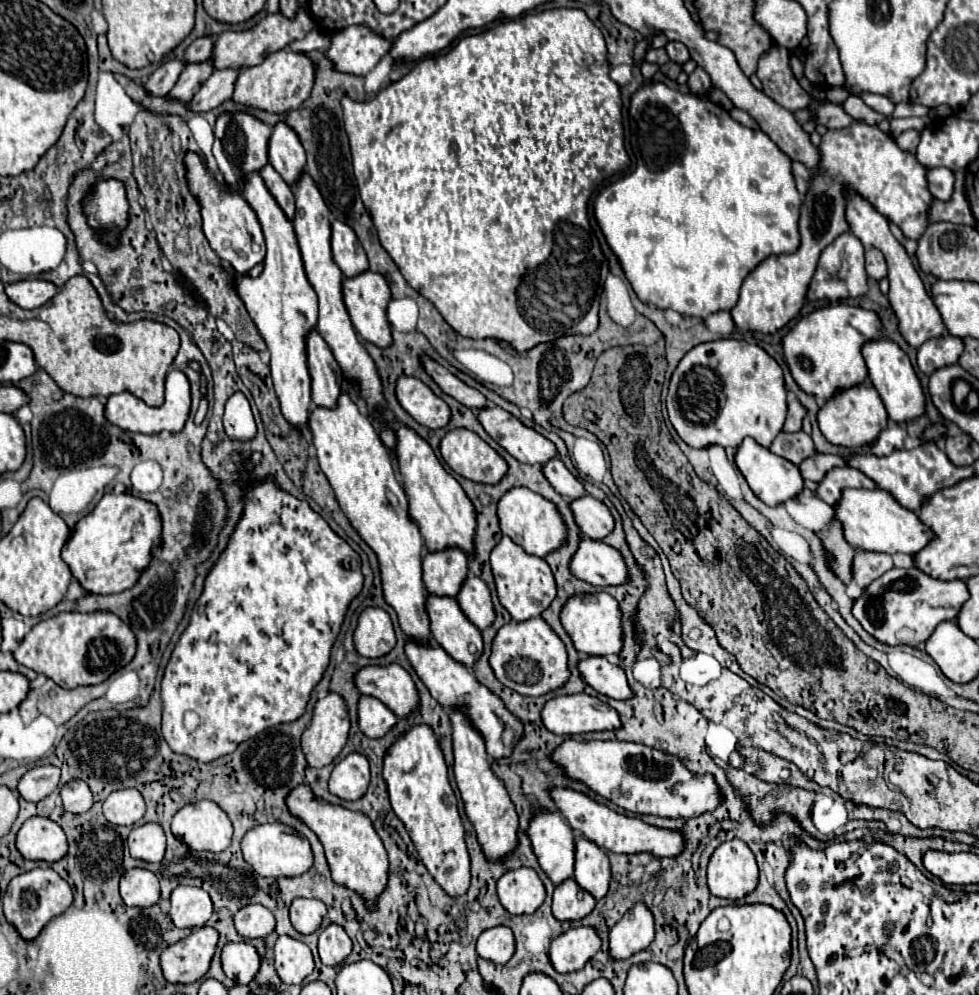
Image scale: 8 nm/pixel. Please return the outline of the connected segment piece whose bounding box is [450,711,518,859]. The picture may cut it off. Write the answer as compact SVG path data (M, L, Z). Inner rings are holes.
M452 711L450 721L454 729L454 735L452 735L454 737L454 759L456 759L454 775L456 775L456 783L462 793L464 805L466 805L466 815L472 821L478 841L482 843L482 849L486 851L486 855L490 855L490 859L504 859L514 849L514 843L518 843L516 839L518 815L514 811L514 805L510 803L510 797L504 785L490 769L484 739L470 725L470 721L466 719L462 711Z

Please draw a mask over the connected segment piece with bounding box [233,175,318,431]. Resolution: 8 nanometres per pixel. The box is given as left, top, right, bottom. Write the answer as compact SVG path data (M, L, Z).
M258 175L250 177L250 183L246 185L246 191L242 191L242 197L250 203L250 207L256 211L260 219L268 253L260 277L252 279L249 275L241 276L233 271L236 275L234 285L238 295L246 303L246 309L250 311L250 317L254 319L260 335L268 345L272 381L282 413L290 421L290 425L304 431L312 405L310 373L306 363L306 335L318 323L318 299L306 279L306 273L302 271L302 257L296 243L294 227L286 219L284 211L278 207L276 199L266 189L264 181L258 179Z

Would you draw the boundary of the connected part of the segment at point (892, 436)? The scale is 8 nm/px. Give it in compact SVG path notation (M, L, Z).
M900 425L888 427L888 429L884 429L884 431L878 435L876 443L872 445L872 453L874 453L876 457L890 455L892 451L904 447L904 439L906 439L906 429L904 429L904 427L900 427Z

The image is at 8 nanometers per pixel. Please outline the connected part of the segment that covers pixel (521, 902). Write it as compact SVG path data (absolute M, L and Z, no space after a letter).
M518 867L506 871L498 883L496 891L504 909L512 915L534 913L546 897L544 885L532 867Z

